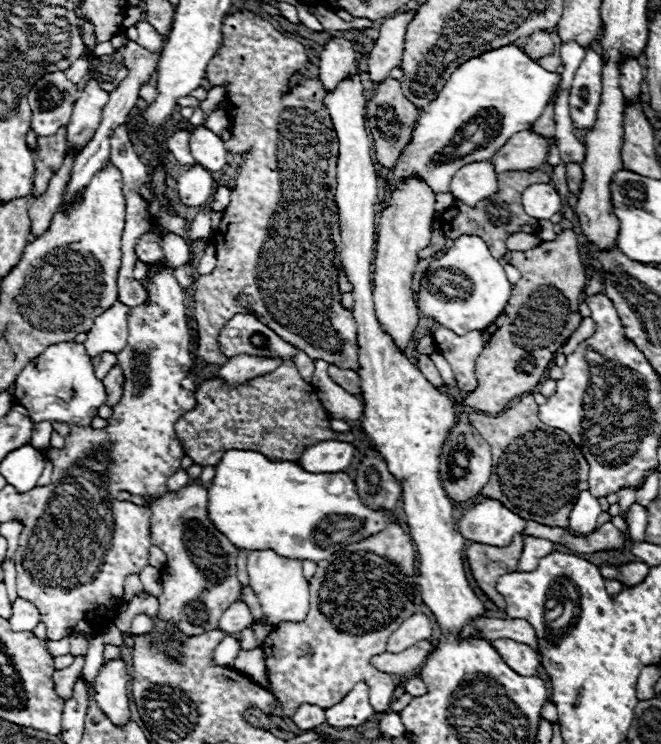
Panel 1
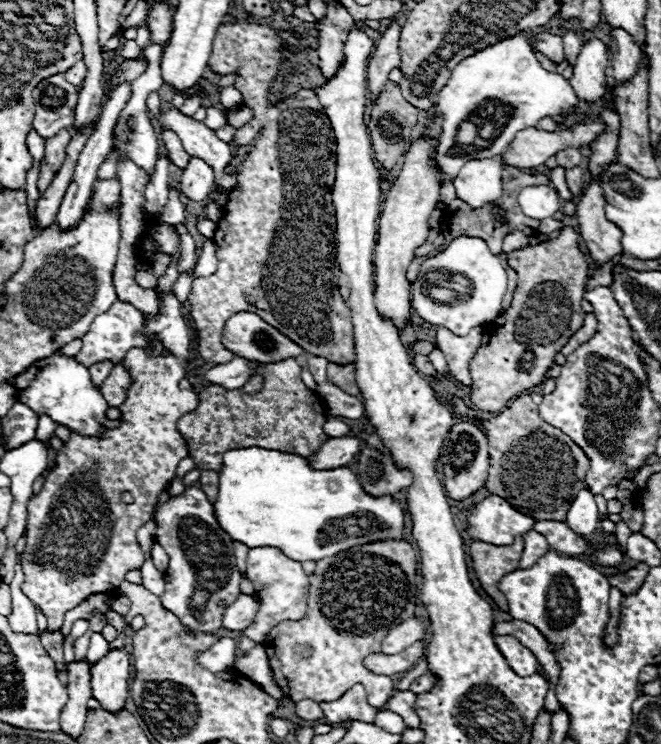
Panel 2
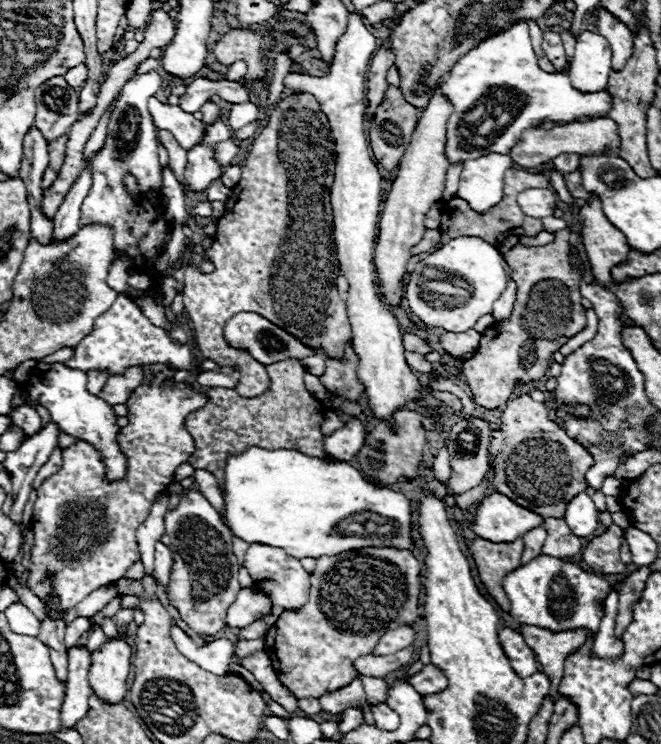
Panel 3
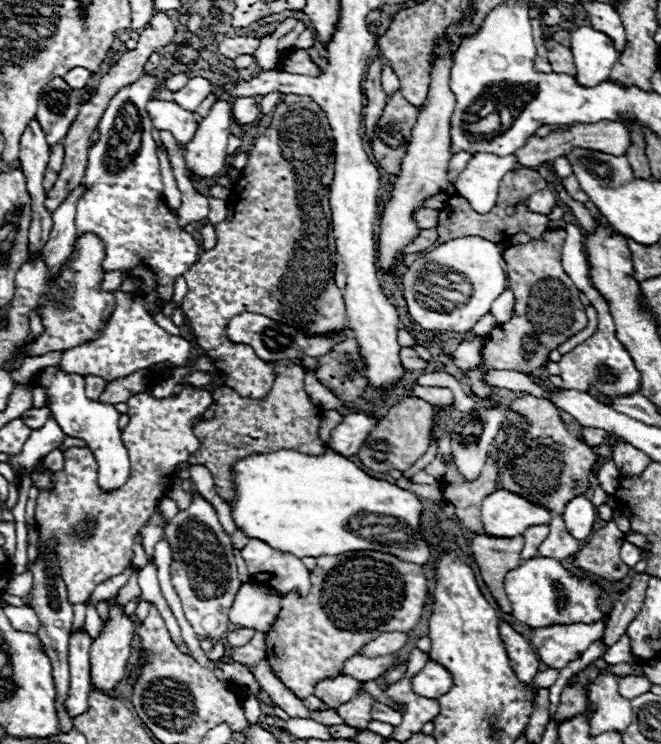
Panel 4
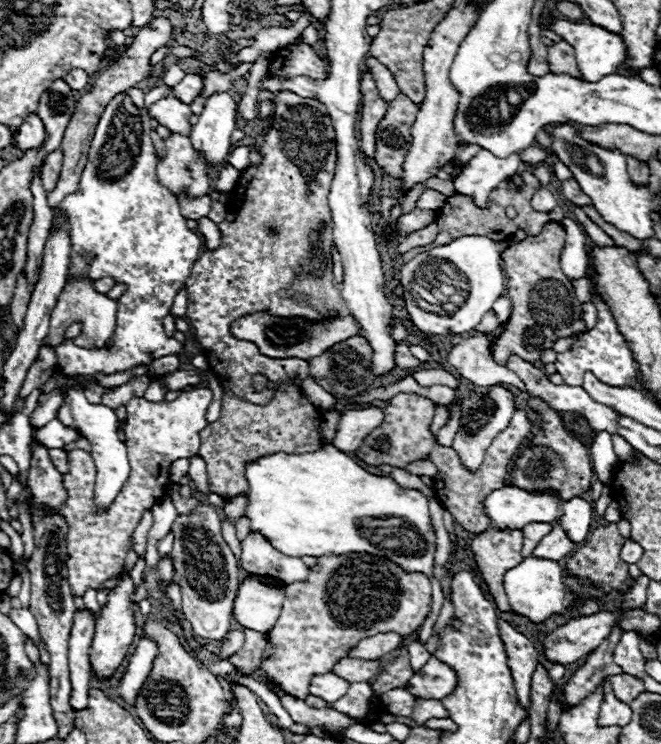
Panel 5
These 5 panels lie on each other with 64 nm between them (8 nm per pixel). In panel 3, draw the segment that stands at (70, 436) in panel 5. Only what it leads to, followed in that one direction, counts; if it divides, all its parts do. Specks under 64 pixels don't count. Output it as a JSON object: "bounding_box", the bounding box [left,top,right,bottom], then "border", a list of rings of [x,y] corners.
{"bounding_box":[2,422,60,524],"border":[[[48,422],[40,432],[32,434],[16,452],[8,452],[2,462],[12,476],[12,512],[10,518],[18,524],[22,520],[24,504],[30,496],[30,484],[36,478],[40,466],[48,460],[50,452],[58,446],[60,430],[54,422]]]}

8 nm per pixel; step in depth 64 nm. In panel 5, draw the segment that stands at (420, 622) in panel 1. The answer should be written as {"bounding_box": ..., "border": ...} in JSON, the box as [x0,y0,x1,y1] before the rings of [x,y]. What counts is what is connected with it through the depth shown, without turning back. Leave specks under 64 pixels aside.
{"bounding_box":[348,632,400,660],"border":[[[386,632],[386,634],[376,634],[376,636],[368,636],[364,640],[360,640],[350,652],[348,658],[362,658],[362,660],[378,660],[386,654],[390,654],[392,650],[400,648],[400,634],[394,632]]]}

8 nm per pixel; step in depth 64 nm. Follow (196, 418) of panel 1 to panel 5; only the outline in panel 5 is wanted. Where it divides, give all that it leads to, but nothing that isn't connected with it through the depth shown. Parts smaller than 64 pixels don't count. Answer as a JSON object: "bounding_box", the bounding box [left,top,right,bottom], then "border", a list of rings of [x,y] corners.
{"bounding_box":[200,386,322,498],"border":[[[284,386],[266,406],[250,404],[232,396],[230,392],[224,392],[220,418],[200,432],[200,456],[206,462],[210,490],[224,498],[234,498],[248,492],[248,484],[244,480],[246,464],[276,452],[316,452],[322,446],[320,418],[322,412],[308,402],[300,386]]]}

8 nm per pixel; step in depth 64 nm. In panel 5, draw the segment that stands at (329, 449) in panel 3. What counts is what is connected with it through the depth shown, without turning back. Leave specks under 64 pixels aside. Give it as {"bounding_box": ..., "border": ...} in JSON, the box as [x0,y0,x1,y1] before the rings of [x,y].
{"bounding_box":[332,406,384,452],"border":[[[368,406],[362,410],[346,410],[340,416],[338,432],[332,440],[332,444],[342,452],[354,452],[362,438],[374,430],[374,426],[380,426],[384,422],[384,410],[378,406]]]}

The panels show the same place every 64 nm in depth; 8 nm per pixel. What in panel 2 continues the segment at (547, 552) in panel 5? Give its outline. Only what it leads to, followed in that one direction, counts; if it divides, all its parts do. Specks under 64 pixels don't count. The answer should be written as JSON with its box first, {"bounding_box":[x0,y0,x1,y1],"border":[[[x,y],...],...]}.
{"bounding_box":[534,520,593,556],"border":[[[542,520],[534,524],[534,530],[540,534],[546,534],[548,550],[556,554],[566,554],[566,556],[576,556],[582,554],[593,546],[592,543],[586,542],[582,536],[574,534],[566,522],[552,522],[552,520]]]}

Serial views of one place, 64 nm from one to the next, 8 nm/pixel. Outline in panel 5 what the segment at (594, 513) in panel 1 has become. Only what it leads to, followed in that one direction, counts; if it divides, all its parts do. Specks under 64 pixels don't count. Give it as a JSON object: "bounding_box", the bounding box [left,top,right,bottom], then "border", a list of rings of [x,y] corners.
{"bounding_box":[558,496,592,544],"border":[[[574,496],[562,504],[562,516],[558,518],[566,536],[580,544],[586,540],[592,522],[592,504],[580,496]]]}

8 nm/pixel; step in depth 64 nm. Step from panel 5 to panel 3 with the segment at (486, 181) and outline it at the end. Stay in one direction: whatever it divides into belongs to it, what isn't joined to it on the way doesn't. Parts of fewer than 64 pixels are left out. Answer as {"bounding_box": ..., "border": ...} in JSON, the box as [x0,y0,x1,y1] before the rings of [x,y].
{"bounding_box":[458,154,514,212],"border":[[[486,154],[464,162],[458,198],[466,200],[476,212],[486,212],[502,198],[502,178],[514,162],[508,154]]]}

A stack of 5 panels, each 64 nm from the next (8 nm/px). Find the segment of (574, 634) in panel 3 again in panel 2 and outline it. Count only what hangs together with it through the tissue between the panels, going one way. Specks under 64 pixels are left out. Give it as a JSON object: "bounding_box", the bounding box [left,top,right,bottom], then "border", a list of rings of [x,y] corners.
{"bounding_box":[494,620,560,712],"border":[[[522,620],[494,624],[494,634],[514,634],[526,648],[530,648],[534,652],[534,656],[538,658],[538,662],[540,662],[540,666],[550,682],[550,690],[548,690],[548,698],[546,698],[544,706],[550,712],[554,712],[560,706],[556,700],[556,684],[558,684],[558,676],[560,676],[560,664],[554,658],[554,652],[550,650],[544,634],[536,626],[522,622]]]}

